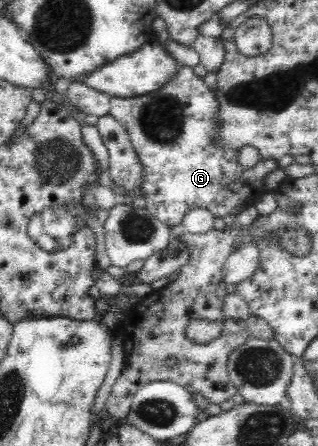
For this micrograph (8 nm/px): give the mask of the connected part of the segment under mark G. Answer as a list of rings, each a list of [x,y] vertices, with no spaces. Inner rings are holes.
[[[178,66],[177,73],[161,89],[153,93],[129,98],[111,97],[110,116],[127,130],[141,161],[144,181],[140,191],[143,193],[148,211],[170,227],[182,224],[183,217],[194,208],[203,208],[214,217],[223,217],[230,212],[240,213],[267,193],[263,188],[263,180],[269,172],[278,168],[275,161],[263,162],[263,159],[260,159],[252,169],[245,170],[240,165],[238,150],[213,145],[218,118],[217,101],[213,90],[204,84],[202,78],[194,74],[193,67]]]

